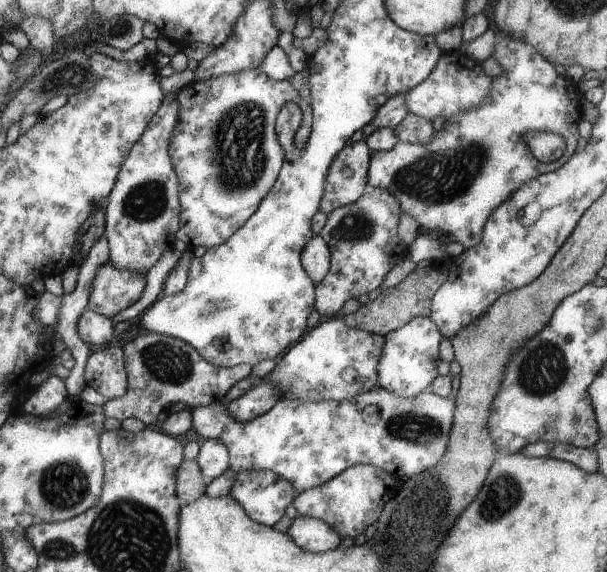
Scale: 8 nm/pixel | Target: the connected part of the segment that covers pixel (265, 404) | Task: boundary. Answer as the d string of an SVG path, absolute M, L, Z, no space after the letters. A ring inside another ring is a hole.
M264 380L240 398L230 401L228 412L238 421L250 422L268 412L281 398L279 387Z

